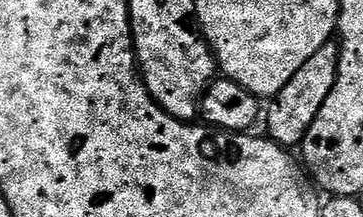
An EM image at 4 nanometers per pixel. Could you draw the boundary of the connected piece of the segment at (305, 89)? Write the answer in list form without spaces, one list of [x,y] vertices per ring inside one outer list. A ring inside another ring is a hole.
[[[334,43],[320,47],[320,51],[316,51],[316,55],[312,55],[308,63],[304,63],[304,67],[300,67],[300,71],[296,71],[296,75],[292,75],[288,83],[284,83],[276,100],[271,104],[275,105],[271,107],[270,114],[267,117],[265,114],[264,117],[267,129],[265,132],[271,141],[283,147],[301,146],[308,127],[312,127],[316,115],[320,115],[320,107],[324,107],[324,99],[328,99],[338,78],[338,51],[339,46]]]

